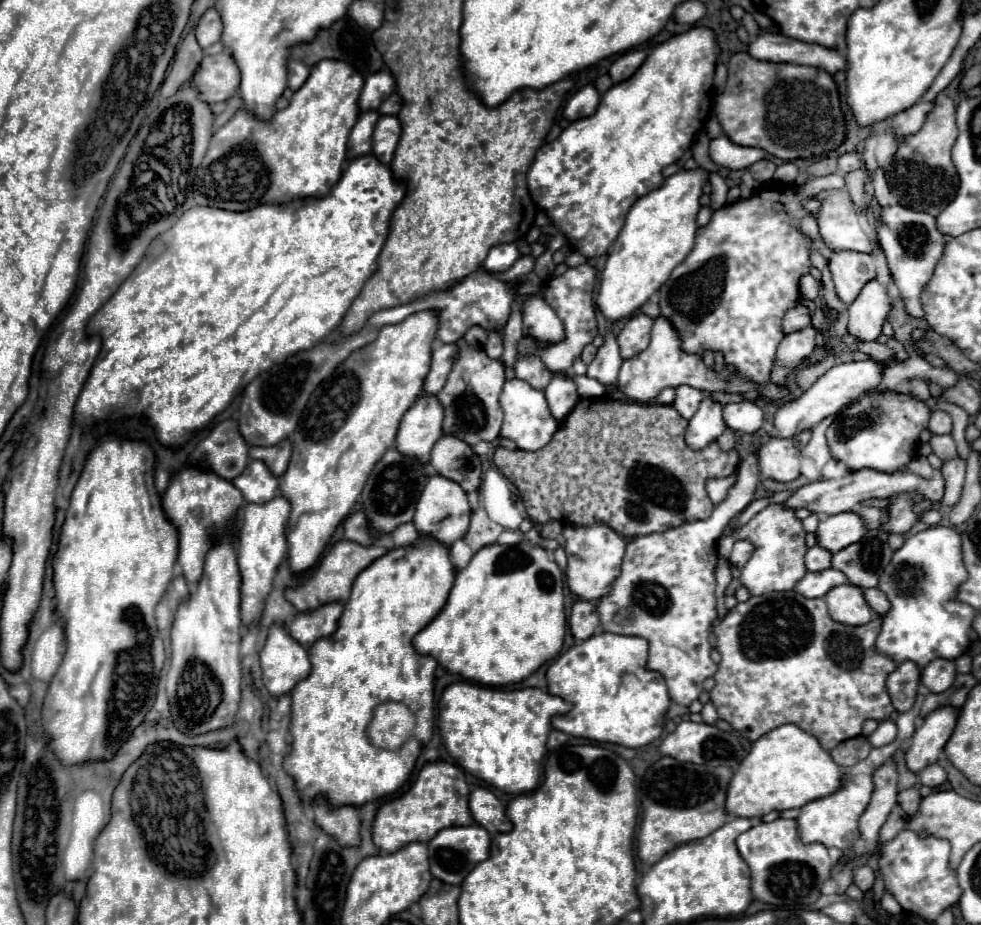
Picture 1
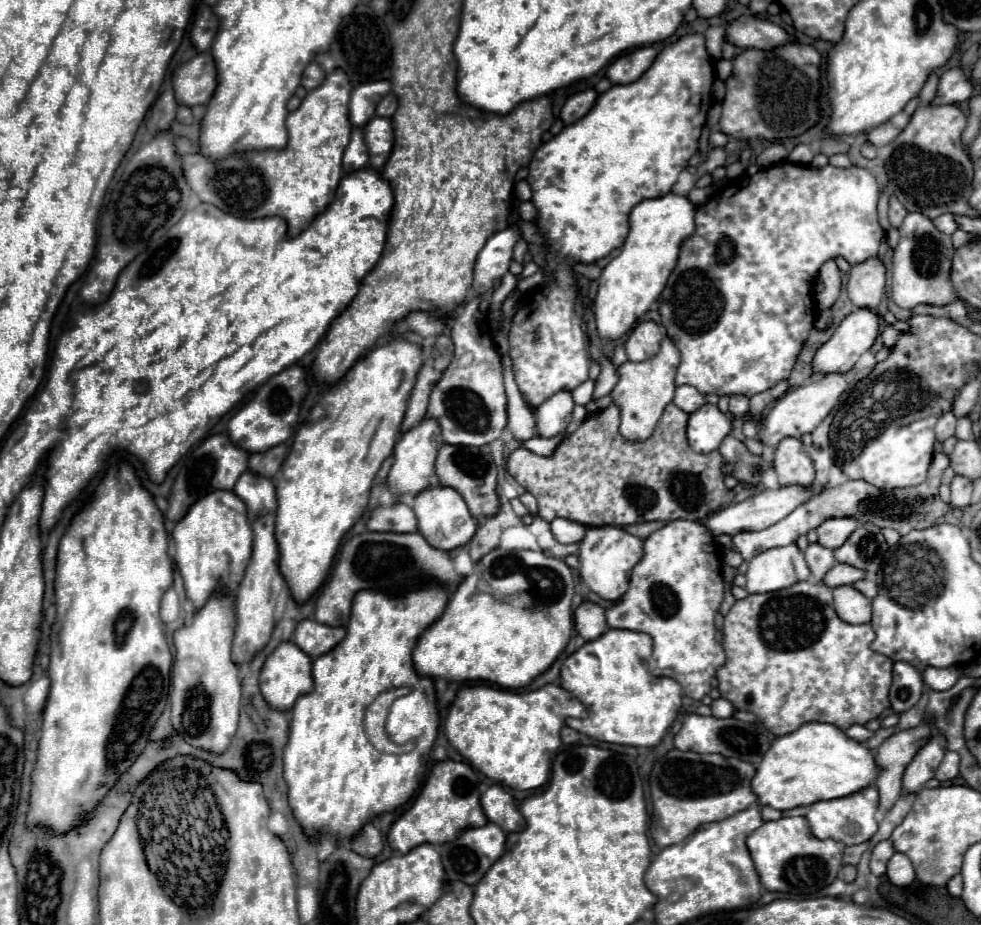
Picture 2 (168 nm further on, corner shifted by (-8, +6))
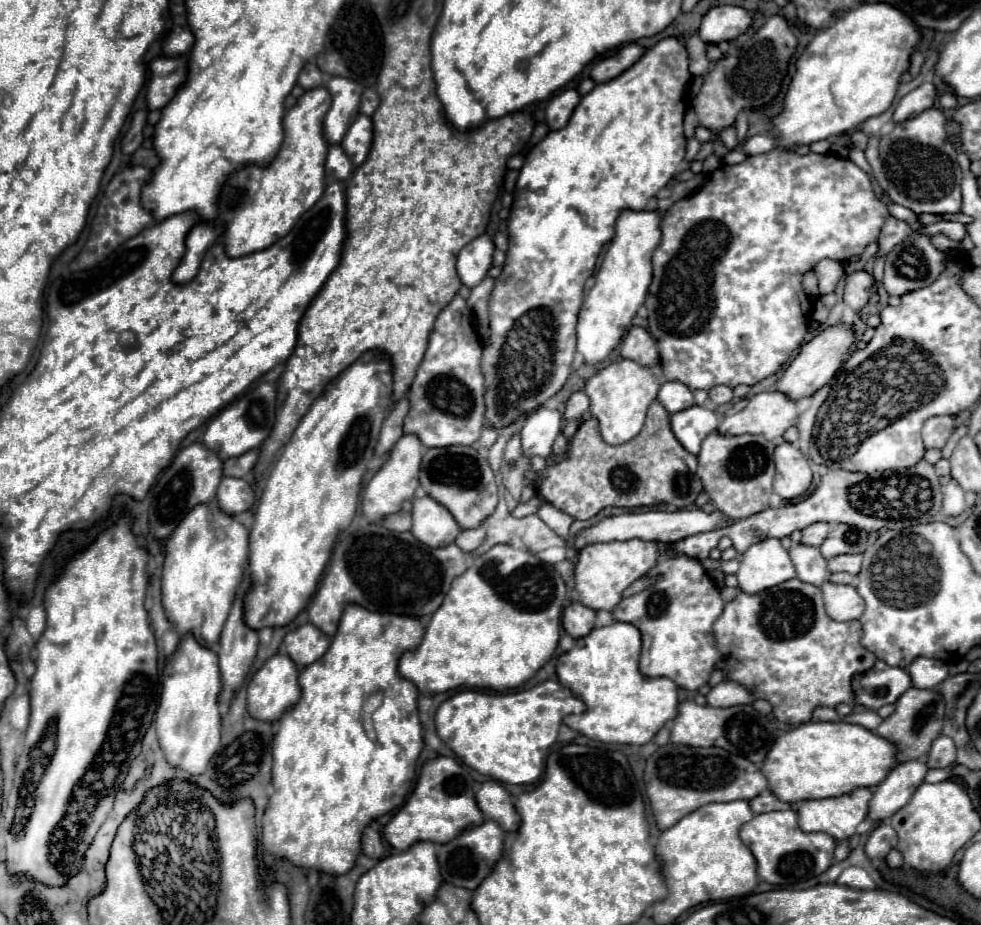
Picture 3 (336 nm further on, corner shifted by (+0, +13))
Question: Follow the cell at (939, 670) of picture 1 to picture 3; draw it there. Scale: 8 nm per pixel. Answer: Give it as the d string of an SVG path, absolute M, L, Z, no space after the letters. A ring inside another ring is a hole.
M916 658L908 672L914 688L936 688L948 676L948 666L942 660Z

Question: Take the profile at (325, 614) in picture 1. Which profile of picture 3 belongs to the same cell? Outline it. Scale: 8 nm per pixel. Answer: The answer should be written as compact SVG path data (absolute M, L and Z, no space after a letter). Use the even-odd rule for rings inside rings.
M302 624L296 630L290 630L284 636L284 646L288 656L296 662L298 668L316 662L330 646L330 636L322 634L314 624Z

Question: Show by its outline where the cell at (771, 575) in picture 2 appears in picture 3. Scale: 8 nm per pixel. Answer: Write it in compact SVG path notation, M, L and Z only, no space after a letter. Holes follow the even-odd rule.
M766 538L758 544L752 544L742 554L740 570L736 574L738 588L748 594L778 586L794 576L796 570L790 560L790 554L776 538Z

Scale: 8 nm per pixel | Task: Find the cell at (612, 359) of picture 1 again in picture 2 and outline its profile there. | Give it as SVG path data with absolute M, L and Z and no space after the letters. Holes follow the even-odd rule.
M602 357L600 359L600 367L602 367L602 371L600 371L598 379L596 379L596 387L594 387L594 395L592 395L594 401L600 399L600 397L604 397L604 395L608 395L612 391L612 387L618 383L616 367L614 367L612 361L608 361L606 357Z

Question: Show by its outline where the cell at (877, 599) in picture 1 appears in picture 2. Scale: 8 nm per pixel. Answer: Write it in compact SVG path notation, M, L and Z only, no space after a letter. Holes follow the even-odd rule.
M870 577L860 579L860 581L852 583L852 587L856 587L856 589L858 589L862 595L866 595L868 599L872 599L872 597L874 597L874 593L878 593L878 585L876 585L876 581L874 581L874 579L870 579Z

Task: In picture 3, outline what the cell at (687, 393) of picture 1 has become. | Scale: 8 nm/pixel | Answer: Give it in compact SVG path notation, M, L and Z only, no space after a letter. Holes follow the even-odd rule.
M682 382L662 384L662 388L658 392L658 400L670 414L694 406L694 396L688 386L682 386Z

